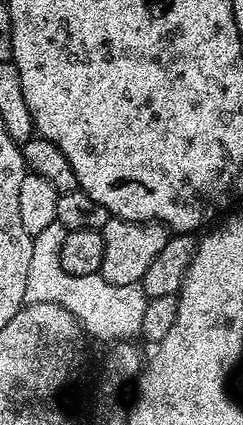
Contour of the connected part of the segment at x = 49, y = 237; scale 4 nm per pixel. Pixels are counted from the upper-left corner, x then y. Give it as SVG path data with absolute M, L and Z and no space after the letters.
M54 223L46 226L42 234L32 237L30 275L26 277L26 301L29 304L50 302L70 310L89 337L97 336L107 342L128 342L140 336L142 317L145 316L148 296L140 284L114 286L98 274L75 277L62 270L61 259L65 228Z

